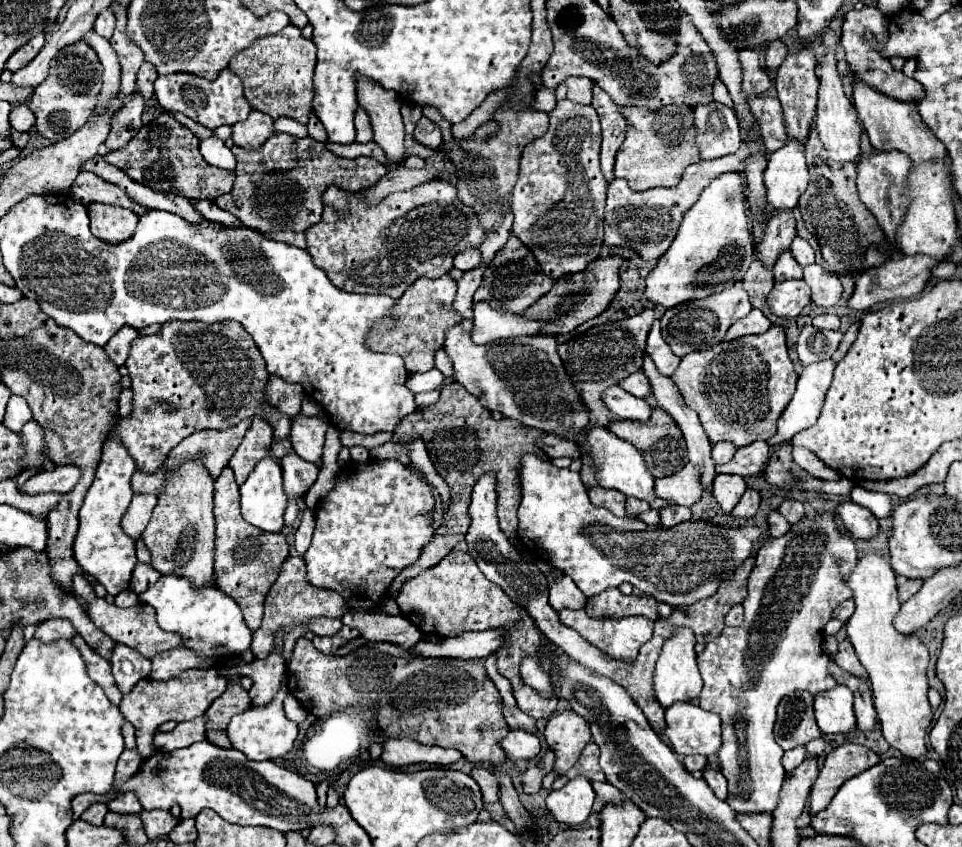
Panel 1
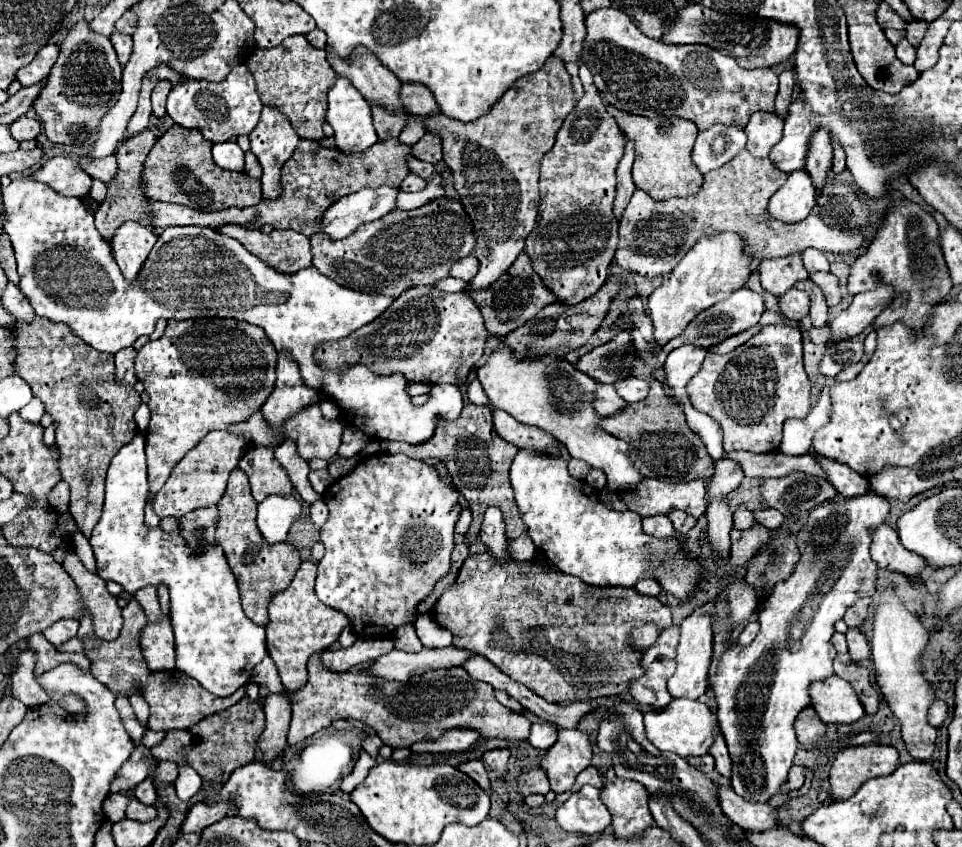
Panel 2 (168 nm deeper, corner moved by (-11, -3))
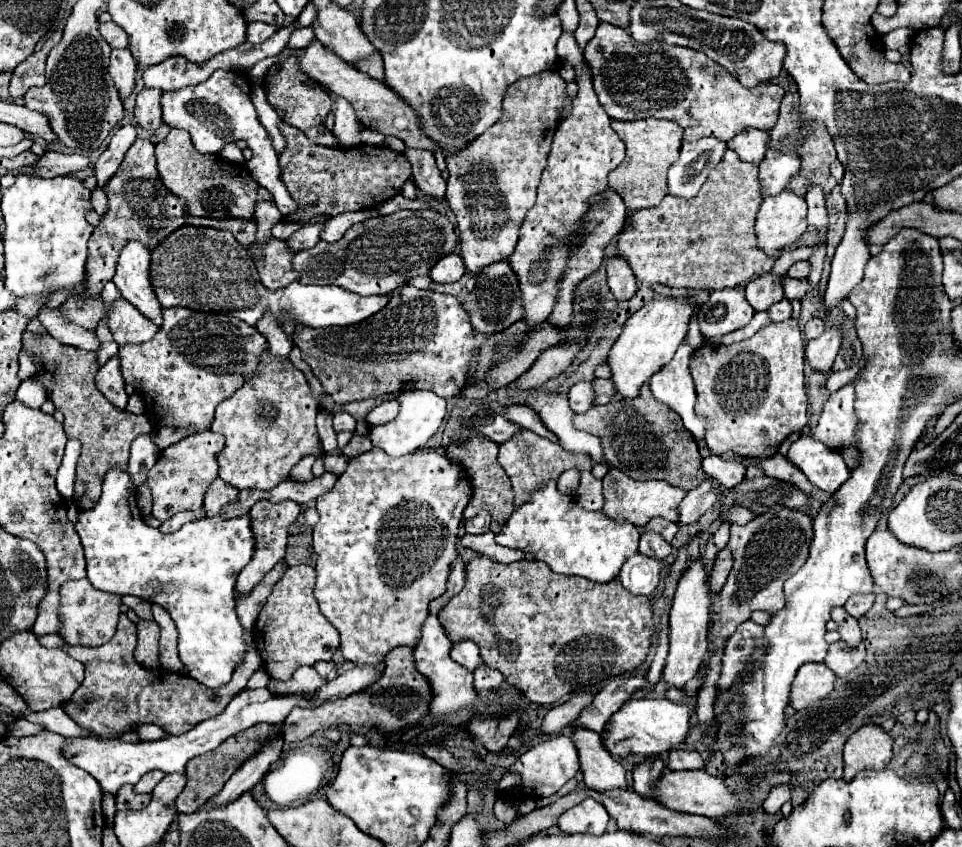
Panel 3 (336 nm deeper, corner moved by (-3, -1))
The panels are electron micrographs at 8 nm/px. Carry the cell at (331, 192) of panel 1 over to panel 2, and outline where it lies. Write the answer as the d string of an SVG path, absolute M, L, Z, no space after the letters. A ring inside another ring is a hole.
M364 188L334 202L326 212L320 232L332 240L350 236L360 224L378 220L394 210L398 188Z

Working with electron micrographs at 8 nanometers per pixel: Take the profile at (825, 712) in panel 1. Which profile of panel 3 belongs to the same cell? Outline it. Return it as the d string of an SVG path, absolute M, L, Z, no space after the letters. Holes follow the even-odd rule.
M822 662L802 666L792 684L792 706L804 710L818 700L830 696L836 684L836 674Z

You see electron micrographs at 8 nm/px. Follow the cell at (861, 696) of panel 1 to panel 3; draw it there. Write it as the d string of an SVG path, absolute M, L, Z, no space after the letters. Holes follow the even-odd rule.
M836 642L836 644L830 644L824 664L838 678L846 678L850 672L854 672L858 666L862 666L864 656L866 656L866 650L862 644L858 648L846 648L842 642Z

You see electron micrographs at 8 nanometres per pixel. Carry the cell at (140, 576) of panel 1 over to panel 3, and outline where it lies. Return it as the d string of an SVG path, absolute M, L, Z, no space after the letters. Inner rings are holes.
M142 620L138 622L138 646L134 652L134 658L146 666L146 668L158 668L158 638L160 638L160 628L156 620Z

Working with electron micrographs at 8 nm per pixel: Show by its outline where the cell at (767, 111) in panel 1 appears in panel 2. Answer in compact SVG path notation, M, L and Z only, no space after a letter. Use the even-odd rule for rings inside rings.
M756 112L750 116L750 122L746 126L746 150L752 156L768 156L770 148L782 140L782 126L784 120L776 114L768 112Z

